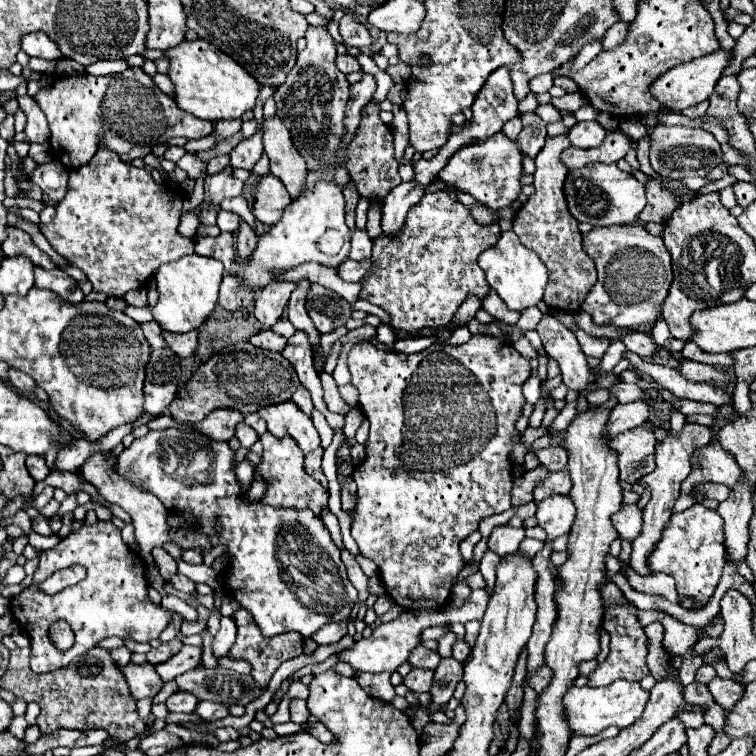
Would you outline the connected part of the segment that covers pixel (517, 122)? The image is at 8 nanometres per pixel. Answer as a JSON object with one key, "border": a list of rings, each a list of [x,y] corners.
{"border":[[[515,116],[515,118],[507,120],[507,124],[503,126],[503,132],[505,132],[505,136],[509,136],[511,140],[515,140],[515,138],[517,138],[517,134],[521,132],[521,118],[519,118],[519,116]]]}

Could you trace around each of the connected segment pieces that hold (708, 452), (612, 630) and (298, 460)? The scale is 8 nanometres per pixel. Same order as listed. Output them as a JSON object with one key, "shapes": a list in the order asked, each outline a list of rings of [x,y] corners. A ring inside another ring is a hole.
{"shapes":[[[[707,444],[691,458],[691,474],[681,484],[681,498],[675,502],[673,512],[683,512],[687,506],[691,506],[691,492],[695,484],[715,482],[725,484],[727,488],[735,488],[739,480],[743,480],[743,470],[739,464],[735,464],[735,458],[719,444]]],[[[635,606],[629,608],[607,608],[605,616],[603,616],[603,626],[611,636],[611,652],[607,656],[605,662],[599,664],[599,668],[589,676],[589,686],[607,686],[619,678],[623,680],[635,680],[639,682],[643,676],[649,674],[649,668],[645,664],[645,656],[647,656],[647,638],[643,632],[643,626],[637,622],[635,616]]],[[[265,432],[259,440],[263,442],[263,456],[255,470],[261,472],[267,484],[267,490],[261,496],[263,504],[271,504],[273,508],[311,508],[319,518],[323,518],[323,512],[329,510],[329,490],[313,480],[313,476],[307,476],[303,468],[305,454],[295,444],[295,440],[291,440],[291,436],[275,438],[269,432]]]]}

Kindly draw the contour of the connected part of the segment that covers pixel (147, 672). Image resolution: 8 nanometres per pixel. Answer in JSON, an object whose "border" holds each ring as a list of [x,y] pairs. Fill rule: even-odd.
{"border":[[[127,664],[123,666],[123,674],[127,678],[131,696],[135,696],[135,700],[143,700],[143,698],[153,698],[165,684],[159,680],[159,674],[155,672],[153,664]]]}

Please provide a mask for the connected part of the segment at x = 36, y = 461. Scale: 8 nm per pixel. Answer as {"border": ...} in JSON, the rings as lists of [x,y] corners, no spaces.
{"border":[[[27,456],[27,470],[35,480],[45,480],[49,474],[49,468],[45,466],[43,456]]]}

